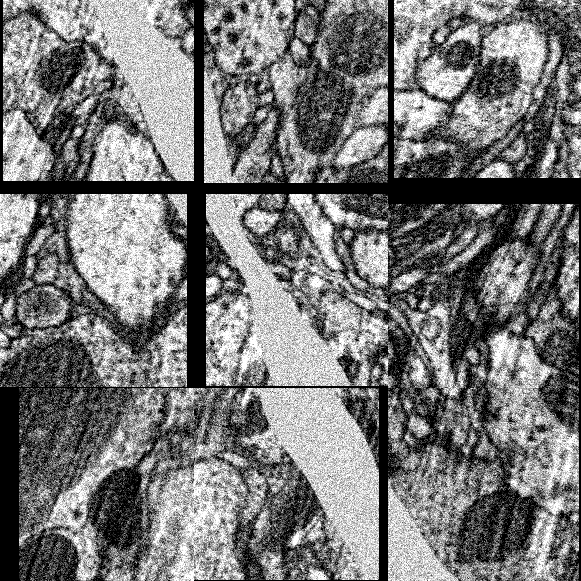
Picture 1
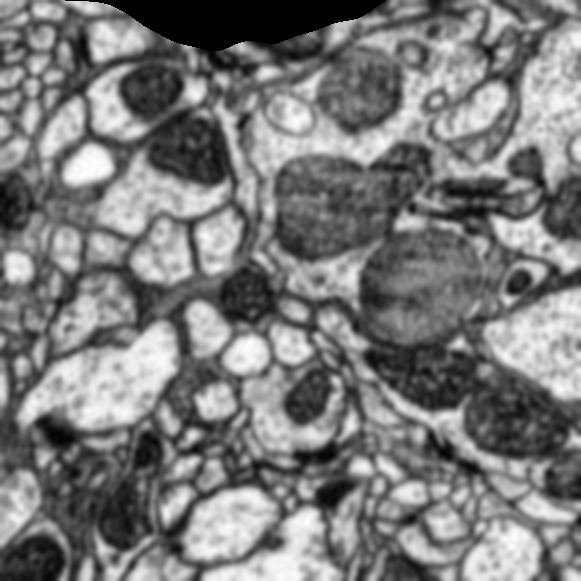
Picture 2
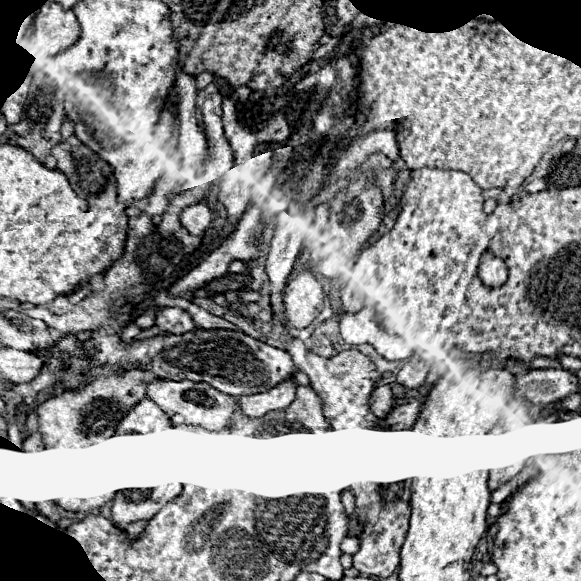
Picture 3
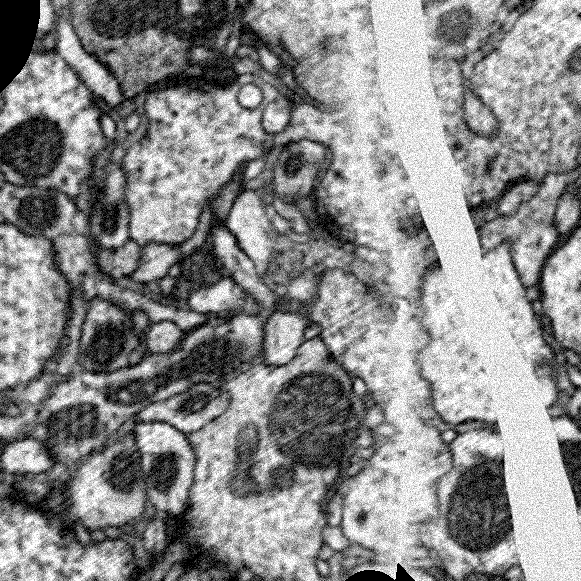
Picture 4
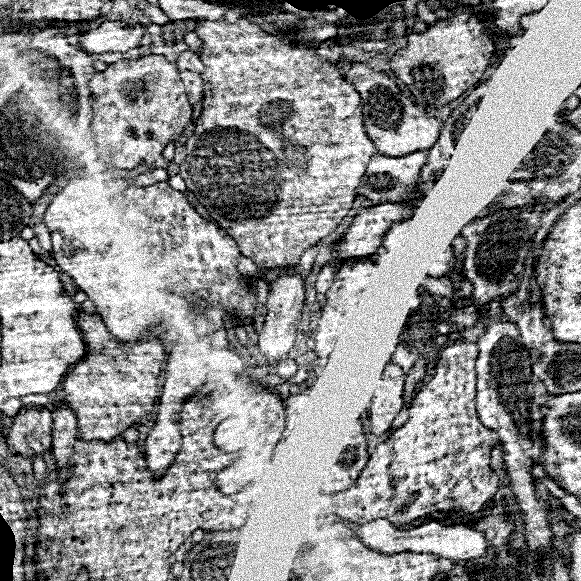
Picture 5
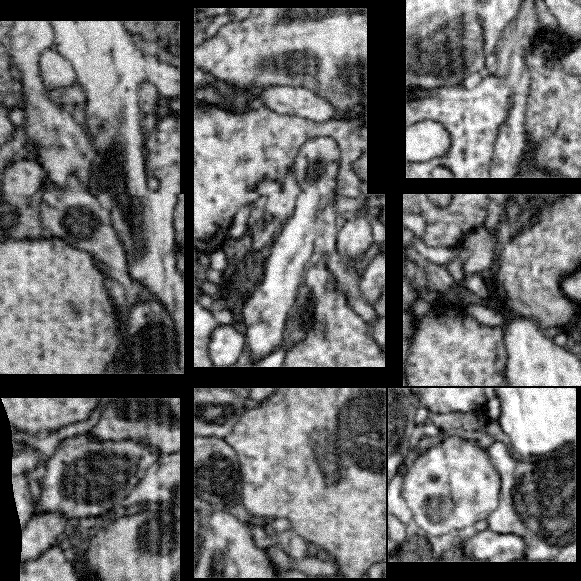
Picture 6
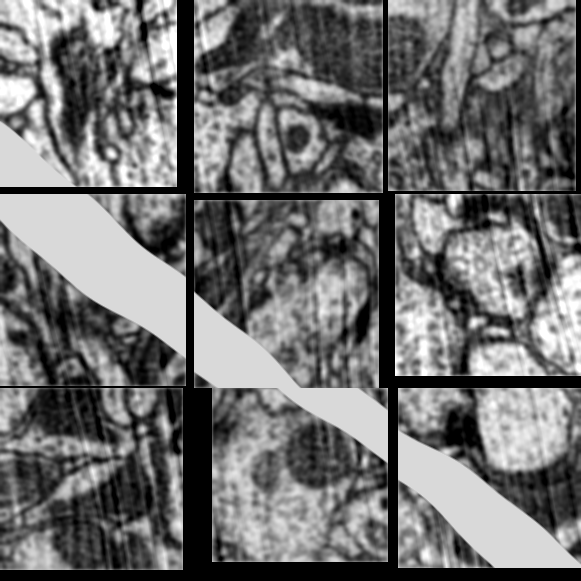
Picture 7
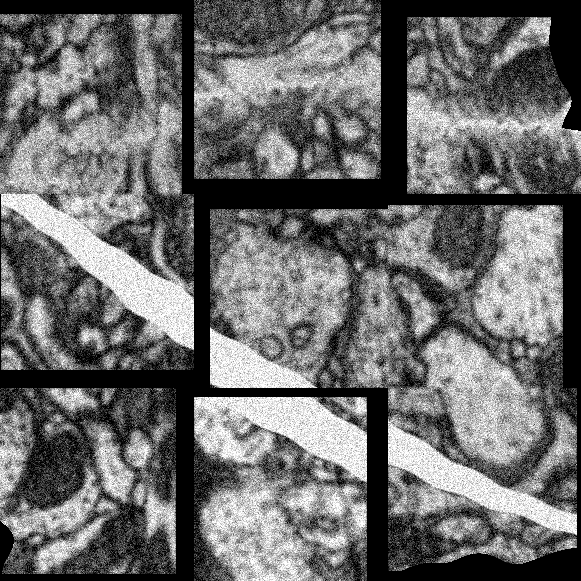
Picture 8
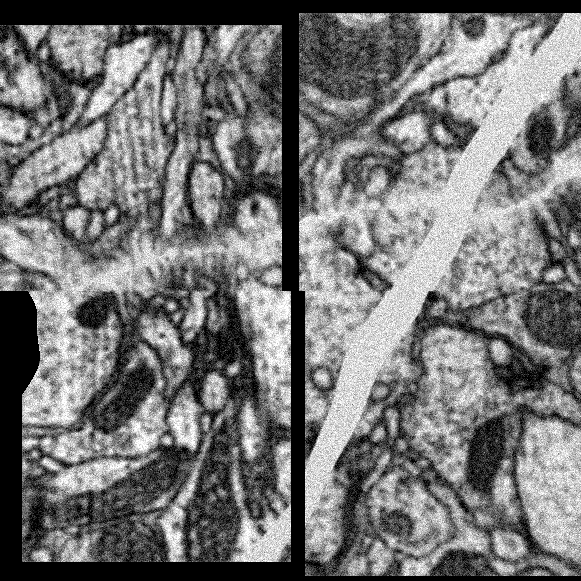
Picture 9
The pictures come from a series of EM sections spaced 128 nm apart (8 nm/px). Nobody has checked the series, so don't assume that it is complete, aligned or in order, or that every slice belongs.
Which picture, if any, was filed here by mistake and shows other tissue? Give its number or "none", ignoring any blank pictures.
2

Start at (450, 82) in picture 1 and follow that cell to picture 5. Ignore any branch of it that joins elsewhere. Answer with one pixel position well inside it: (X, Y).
(397, 126)

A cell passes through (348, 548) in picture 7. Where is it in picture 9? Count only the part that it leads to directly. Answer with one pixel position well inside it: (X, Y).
(381, 558)

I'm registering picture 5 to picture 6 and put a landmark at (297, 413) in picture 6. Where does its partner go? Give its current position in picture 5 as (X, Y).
(319, 189)

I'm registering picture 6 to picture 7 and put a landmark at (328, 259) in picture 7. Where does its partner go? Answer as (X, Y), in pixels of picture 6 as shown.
(365, 247)

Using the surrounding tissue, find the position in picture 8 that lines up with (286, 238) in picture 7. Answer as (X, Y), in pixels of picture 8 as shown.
(246, 253)

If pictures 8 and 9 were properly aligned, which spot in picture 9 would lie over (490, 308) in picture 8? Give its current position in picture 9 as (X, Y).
(578, 381)

